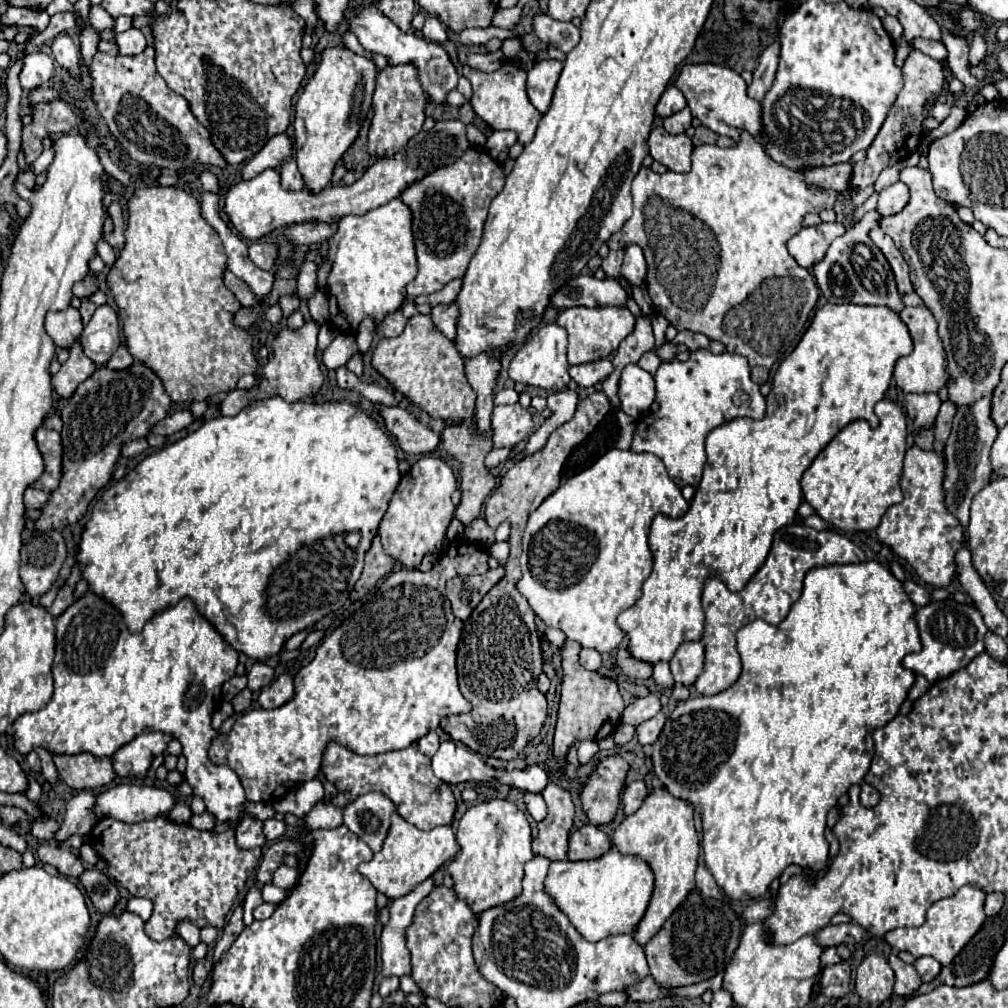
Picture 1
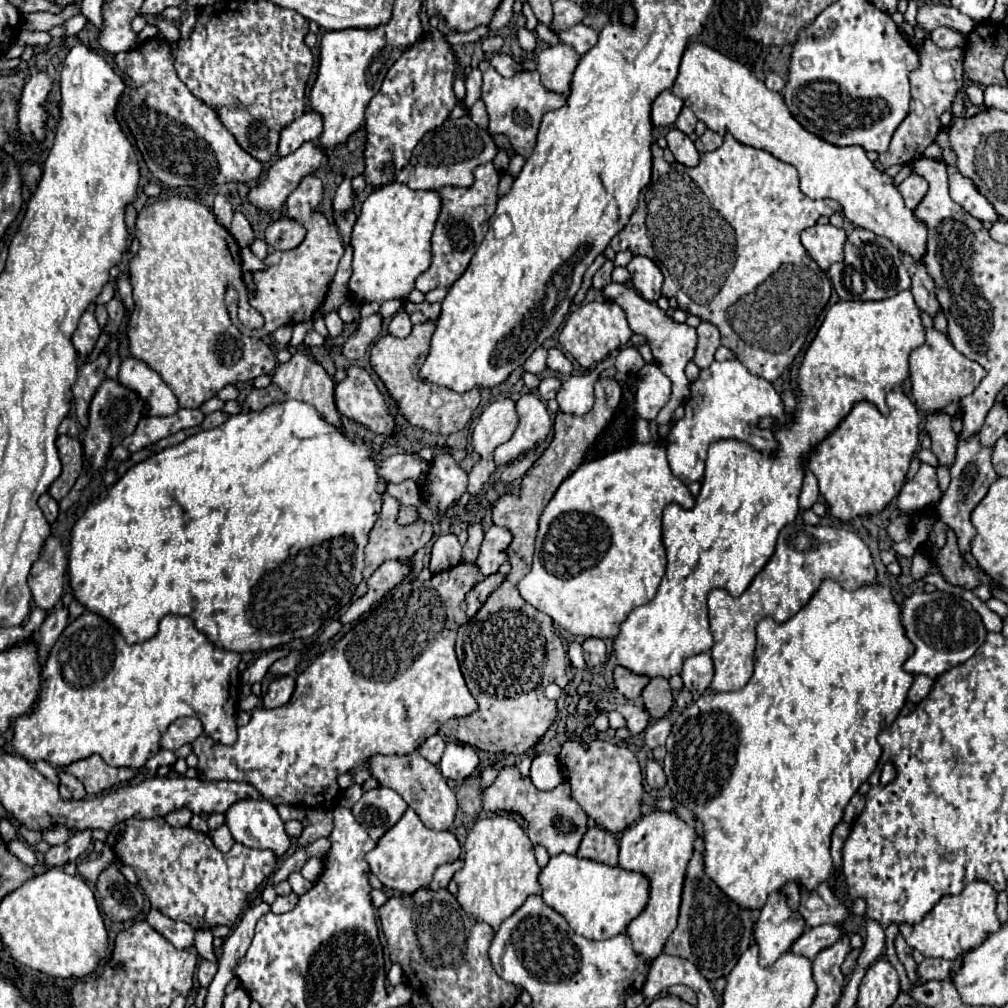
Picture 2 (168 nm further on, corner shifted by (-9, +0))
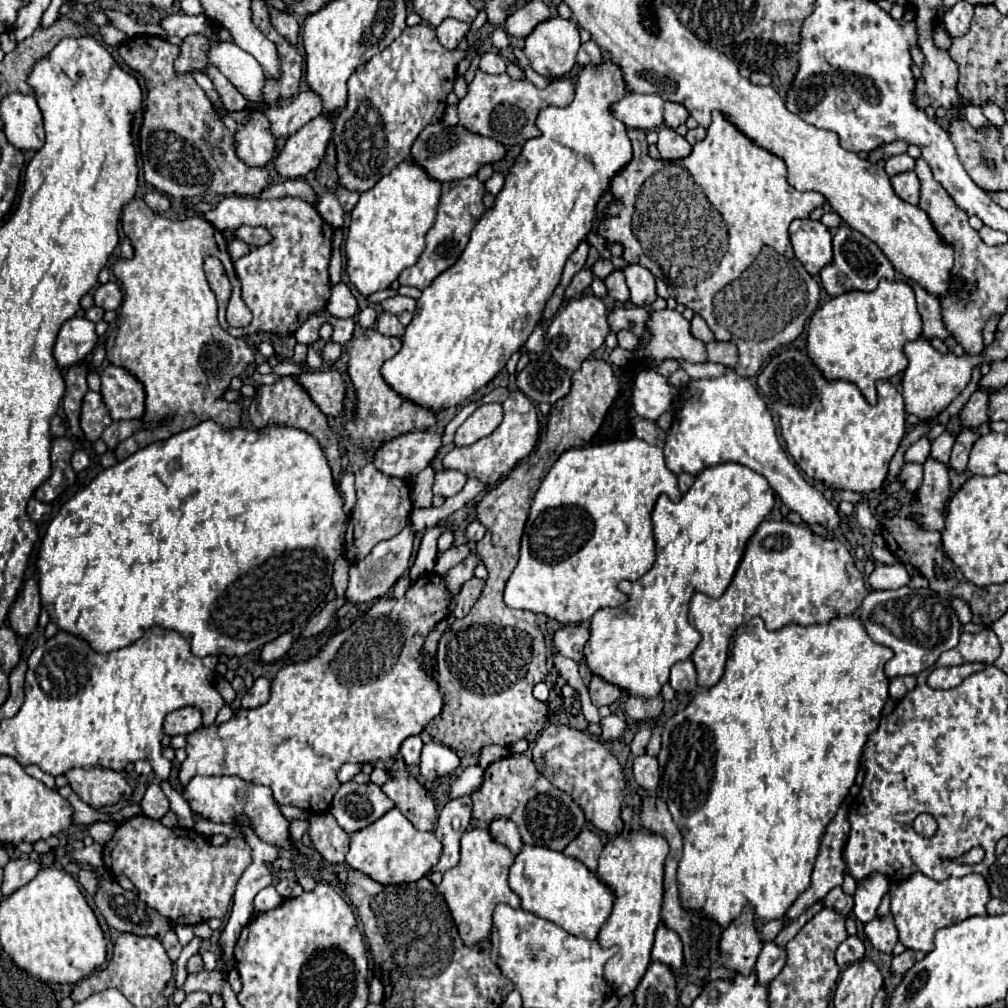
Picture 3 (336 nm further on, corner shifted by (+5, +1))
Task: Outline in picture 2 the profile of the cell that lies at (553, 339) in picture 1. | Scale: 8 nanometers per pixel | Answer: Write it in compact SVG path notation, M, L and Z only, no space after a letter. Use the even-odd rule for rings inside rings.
M538 347L528 359L526 359L526 363L524 363L524 371L528 371L528 373L534 373L534 375L540 375L540 373L544 373L546 369L548 369L548 363L546 363L546 359L548 359L548 349L544 349L544 347Z

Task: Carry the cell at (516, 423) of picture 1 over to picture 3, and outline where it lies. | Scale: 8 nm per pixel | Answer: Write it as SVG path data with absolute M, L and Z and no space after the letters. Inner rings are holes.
M520 390L512 392L510 398L504 402L504 420L500 426L484 436L480 442L474 442L470 446L454 446L444 458L442 466L444 468L454 468L466 474L468 478L476 478L488 486L498 484L514 466L518 466L522 460L530 456L538 442L538 412L536 406L526 398Z

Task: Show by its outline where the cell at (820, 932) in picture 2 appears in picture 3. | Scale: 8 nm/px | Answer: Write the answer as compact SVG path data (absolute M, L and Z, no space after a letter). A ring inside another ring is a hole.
M766 942L756 960L756 966L754 966L758 984L768 984L770 980L774 980L780 974L780 970L784 968L784 964L786 964L784 948L776 946L774 942Z

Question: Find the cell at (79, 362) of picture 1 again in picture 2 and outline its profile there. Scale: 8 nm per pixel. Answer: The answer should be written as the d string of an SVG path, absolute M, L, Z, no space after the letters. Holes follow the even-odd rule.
M100 353L92 363L84 363L78 367L78 379L72 385L72 393L74 393L76 415L82 425L86 425L88 403L90 403L92 395L96 393L96 387L106 379L106 367L108 367L106 353Z

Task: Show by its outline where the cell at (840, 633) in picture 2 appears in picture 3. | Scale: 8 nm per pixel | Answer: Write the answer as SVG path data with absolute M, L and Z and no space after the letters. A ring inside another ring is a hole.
M752 618L748 624L742 624L732 638L730 654L726 660L726 672L720 682L708 690L702 690L694 696L694 700L678 714L674 714L664 724L662 734L662 750L658 754L662 780L658 786L658 796L662 796L674 816L676 826L682 830L684 838L684 854L678 866L678 882L680 882L680 902L686 910L696 912L704 918L718 922L720 928L726 928L744 906L754 908L754 924L762 928L770 920L778 920L786 914L792 902L810 886L810 874L814 868L814 860L820 852L820 840L826 832L826 826L836 816L842 800L848 796L850 786L856 780L856 772L860 766L860 756L868 736L878 728L880 712L884 702L888 700L888 678L884 676L884 664L894 656L894 652L886 646L874 644L866 630L862 630L862 622L858 618L834 618L828 624L816 626L784 626L780 630L766 630L762 618Z

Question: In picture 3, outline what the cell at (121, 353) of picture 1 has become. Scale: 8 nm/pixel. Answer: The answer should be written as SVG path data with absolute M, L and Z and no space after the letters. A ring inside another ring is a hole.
M110 364L100 378L100 394L112 420L138 420L144 414L144 386L128 370Z

